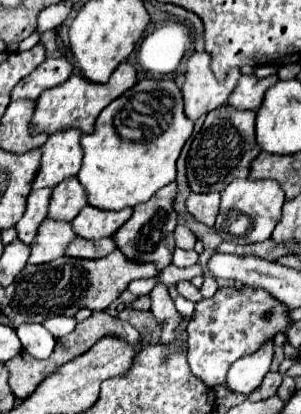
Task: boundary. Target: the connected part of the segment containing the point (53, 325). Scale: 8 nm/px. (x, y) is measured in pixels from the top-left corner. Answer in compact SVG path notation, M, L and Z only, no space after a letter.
M49 317L44 321L44 327L54 335L54 337L64 337L76 329L78 321L74 317Z

